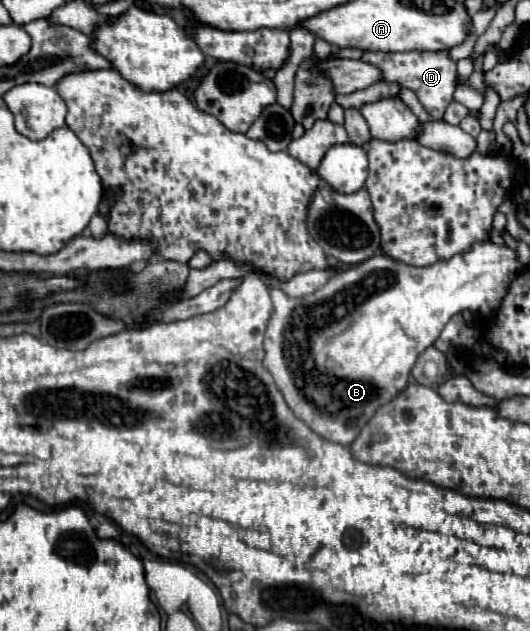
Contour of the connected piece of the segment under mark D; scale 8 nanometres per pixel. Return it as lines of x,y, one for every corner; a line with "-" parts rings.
448,50
408,52
408,54
364,52
362,62
378,66
378,70
382,70
382,82
396,82
400,84
400,88
410,88
434,120
442,120
446,106
454,100
454,90
458,86
458,72
456,72
456,62
450,58

